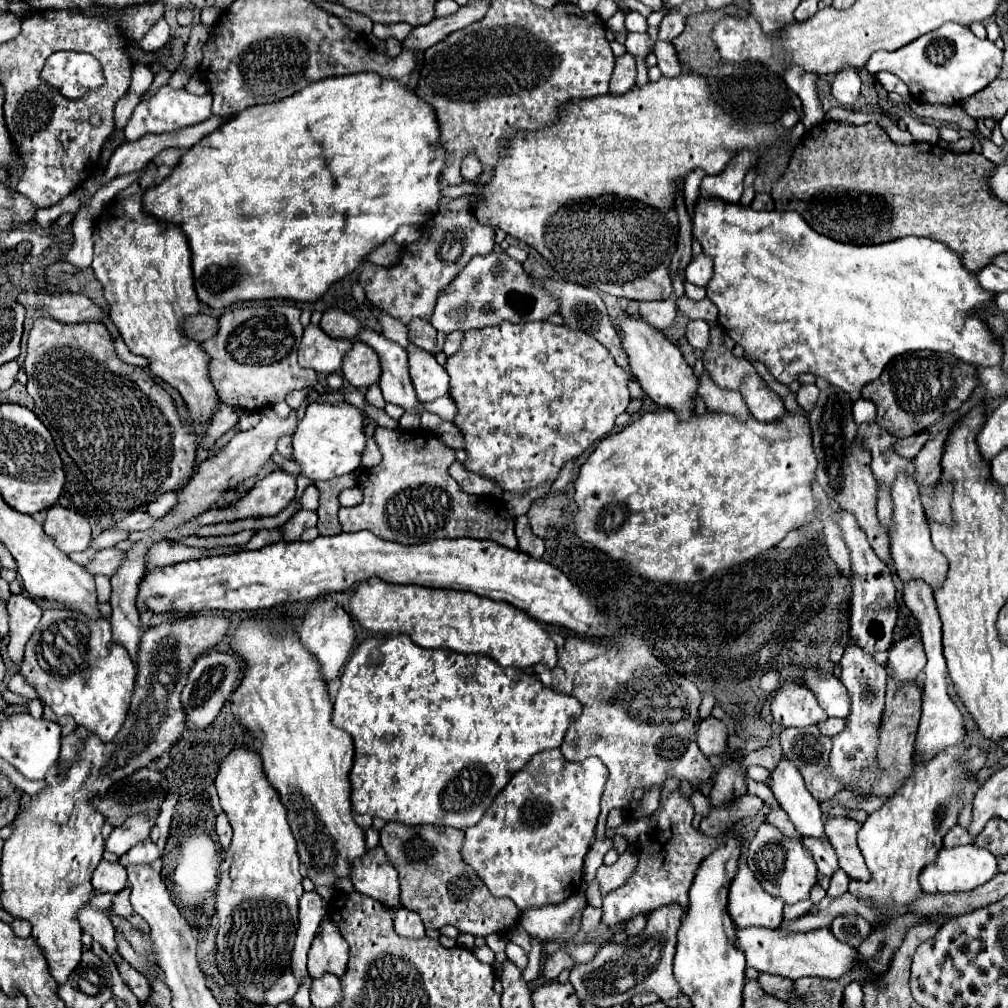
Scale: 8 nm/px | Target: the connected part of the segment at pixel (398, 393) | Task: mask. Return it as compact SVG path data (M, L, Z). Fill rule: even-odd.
M362 327L356 335L358 341L366 343L368 347L372 347L376 351L376 355L380 357L380 367L382 367L382 375L380 375L380 389L384 393L384 399L388 403L400 405L406 411L412 411L418 407L418 399L414 395L414 387L408 375L408 357L406 351L386 339L382 333L376 333L368 327Z

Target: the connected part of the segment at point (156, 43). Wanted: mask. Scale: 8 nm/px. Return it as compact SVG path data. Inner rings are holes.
M160 19L160 23L156 23L156 25L138 41L138 45L140 45L140 49L144 49L144 51L156 51L156 49L160 49L164 43L168 43L168 39L170 39L170 27L168 27L168 23L166 23L164 19Z

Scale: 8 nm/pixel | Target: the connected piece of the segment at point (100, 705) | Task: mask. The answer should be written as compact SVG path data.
M52 609L44 611L26 643L20 675L36 687L38 697L56 715L72 715L78 725L84 725L102 741L112 741L130 707L136 665L128 651L112 639L112 627L106 617L92 619L80 611Z

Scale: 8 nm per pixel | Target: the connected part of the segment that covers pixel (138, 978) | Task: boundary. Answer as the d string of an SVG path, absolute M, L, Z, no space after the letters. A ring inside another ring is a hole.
M124 965L124 971L122 971L120 975L122 975L122 979L124 979L124 975L128 975L128 987L130 987L130 991L138 997L140 1003L148 1001L148 997L150 997L150 993L152 993L152 987L150 987L150 981L148 981L146 975L138 973L138 971L132 969L130 965Z

